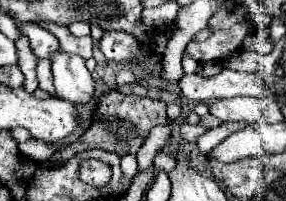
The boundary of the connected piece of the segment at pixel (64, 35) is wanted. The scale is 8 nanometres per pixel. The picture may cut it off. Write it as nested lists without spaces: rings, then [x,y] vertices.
[[[40,23],[42,27],[46,27],[48,31],[52,31],[58,41],[60,41],[60,49],[66,49],[66,53],[74,53],[82,59],[90,59],[92,57],[92,39],[90,37],[72,37],[68,27],[62,25],[54,25],[54,23]]]

